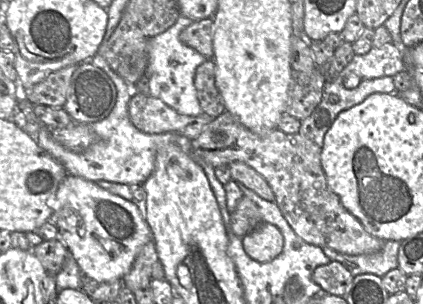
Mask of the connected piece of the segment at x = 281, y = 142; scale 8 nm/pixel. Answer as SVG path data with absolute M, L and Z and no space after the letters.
M225 111L214 118L195 140L191 140L191 147L195 156L199 156L214 169L239 161L256 170L272 189L275 203L288 224L307 243L348 255L374 253L382 248L384 240L366 232L359 220L343 207L338 196L329 188L321 165L322 148L300 133L285 134L275 129L267 134L256 134Z

